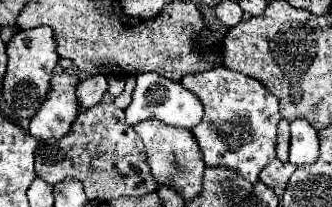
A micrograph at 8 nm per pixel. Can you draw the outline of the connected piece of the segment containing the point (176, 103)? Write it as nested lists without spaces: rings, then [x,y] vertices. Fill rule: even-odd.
[[[142,73],[138,75],[132,103],[124,109],[124,113],[126,113],[126,123],[130,127],[134,127],[136,123],[144,119],[158,119],[168,125],[198,125],[204,115],[204,109],[202,109],[200,99],[192,95],[188,89],[184,89],[182,83],[174,83],[156,73]]]

